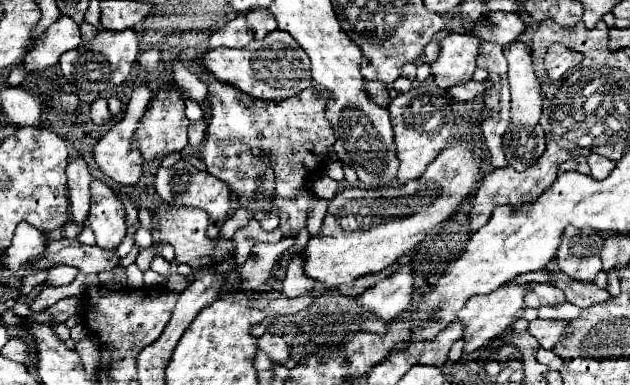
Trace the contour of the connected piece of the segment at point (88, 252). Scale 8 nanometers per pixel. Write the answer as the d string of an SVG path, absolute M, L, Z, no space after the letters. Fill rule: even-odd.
M77 238L69 240L57 240L49 242L43 258L39 258L35 264L41 268L51 268L57 264L71 264L79 268L79 272L89 274L89 272L103 272L111 270L117 266L117 256L113 250L103 250L99 246L85 246Z

